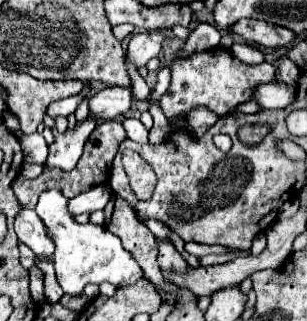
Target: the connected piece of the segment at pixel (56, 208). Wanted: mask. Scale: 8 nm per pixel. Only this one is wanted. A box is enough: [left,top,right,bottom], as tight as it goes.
[35,189,143,295]

